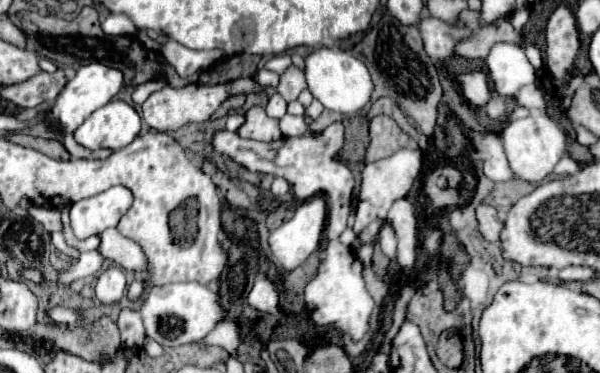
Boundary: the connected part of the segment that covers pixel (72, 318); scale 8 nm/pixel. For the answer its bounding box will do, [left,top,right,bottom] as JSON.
[45,307,79,325]

